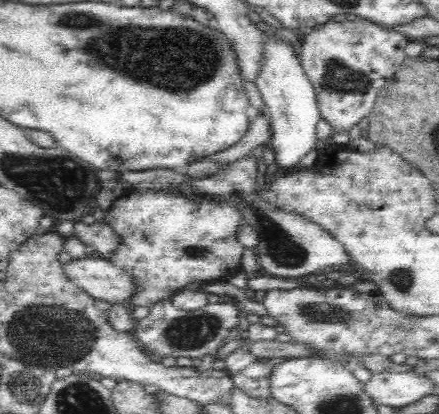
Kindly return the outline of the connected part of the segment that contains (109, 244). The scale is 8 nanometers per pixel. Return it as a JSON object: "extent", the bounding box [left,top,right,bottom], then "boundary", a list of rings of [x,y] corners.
{"extent":[74,221,117,258],"boundary":[[[98,221],[93,224],[84,224],[83,222],[75,223],[74,236],[87,246],[95,248],[95,255],[101,258],[108,254],[117,246],[117,234],[105,222]]]}

